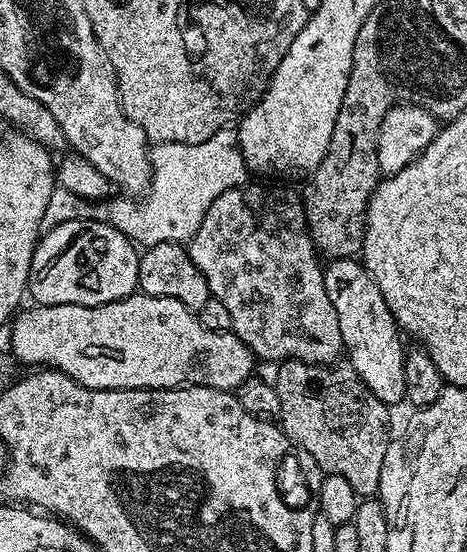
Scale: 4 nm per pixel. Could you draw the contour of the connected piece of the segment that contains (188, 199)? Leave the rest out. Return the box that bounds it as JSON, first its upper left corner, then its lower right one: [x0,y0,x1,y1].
[41,128,249,248]

